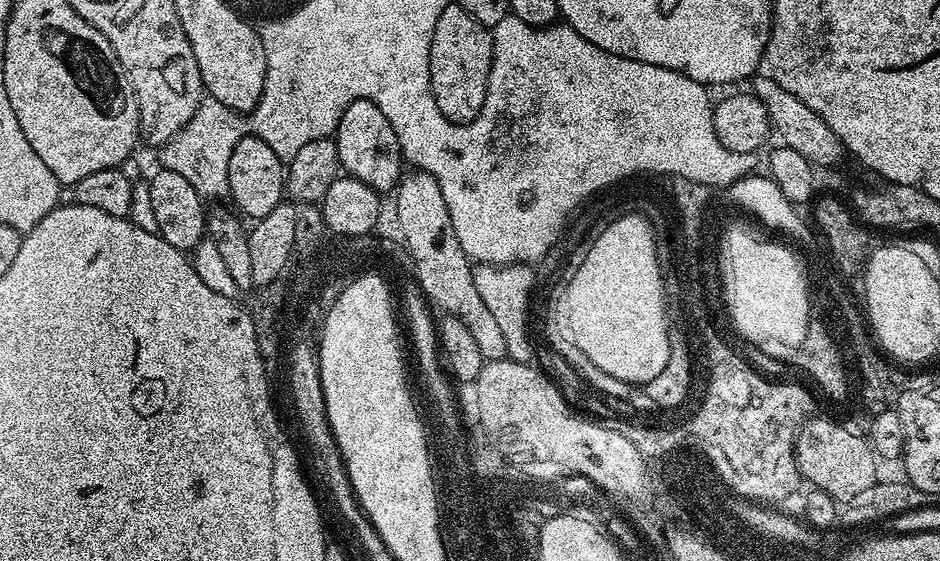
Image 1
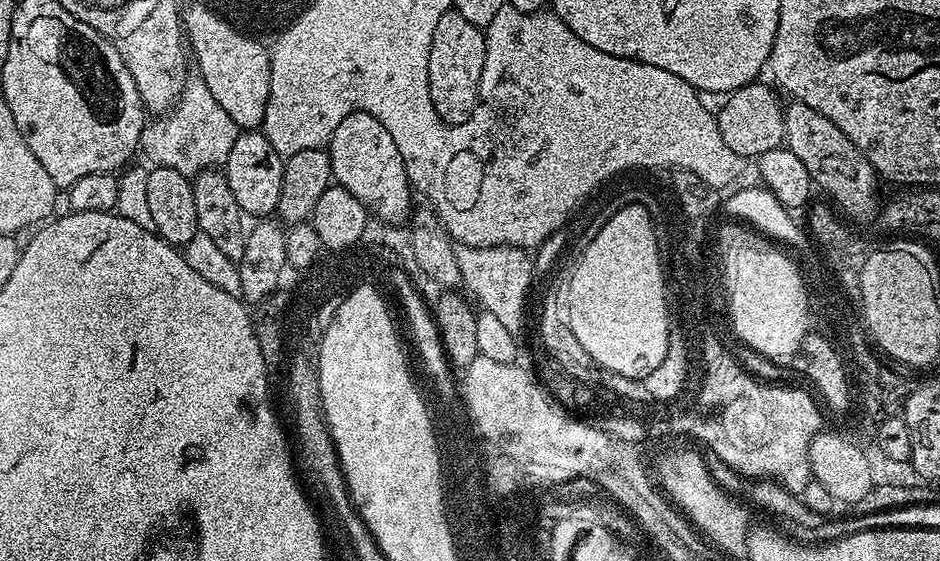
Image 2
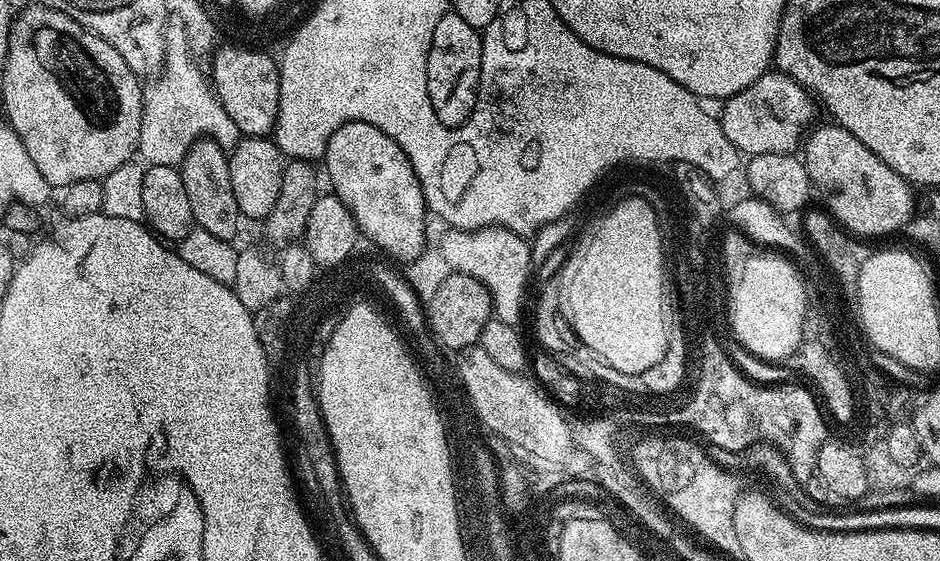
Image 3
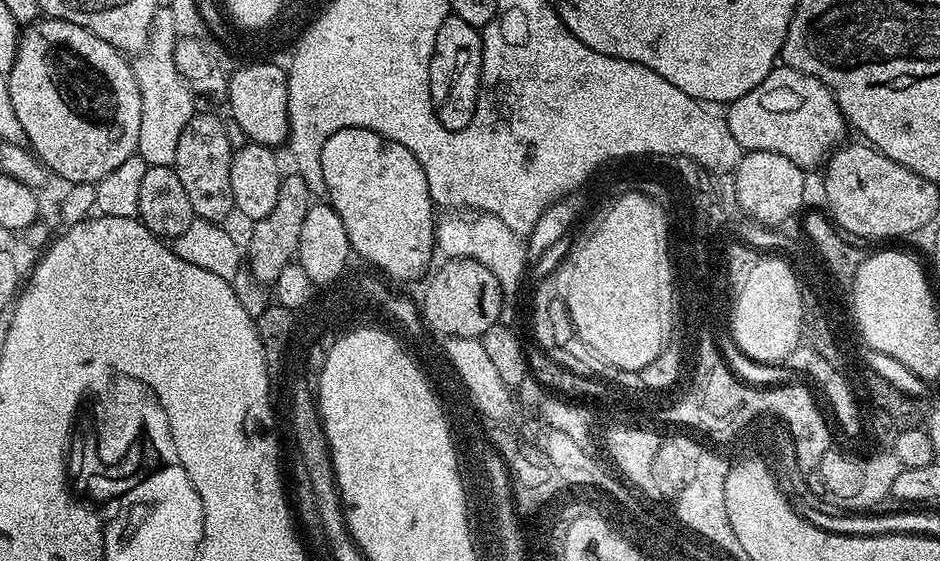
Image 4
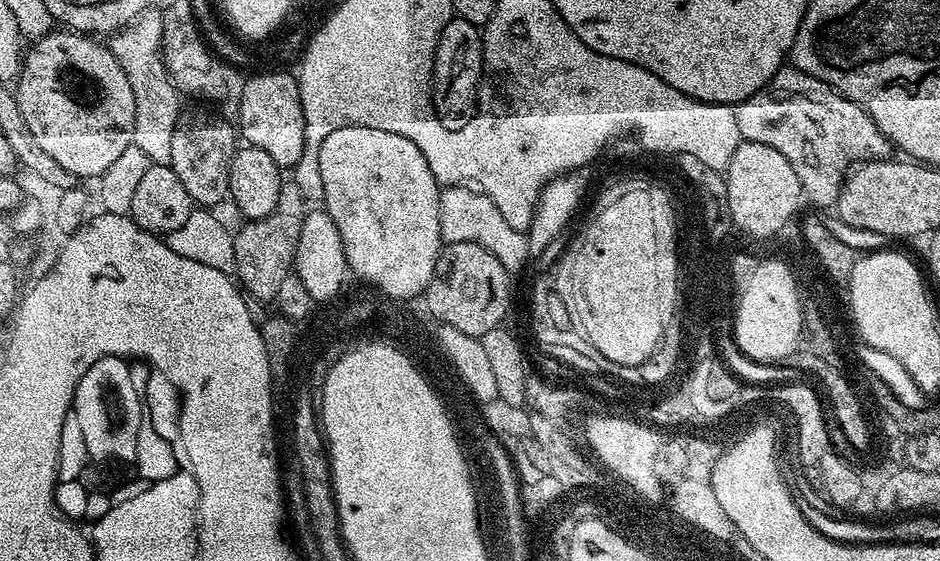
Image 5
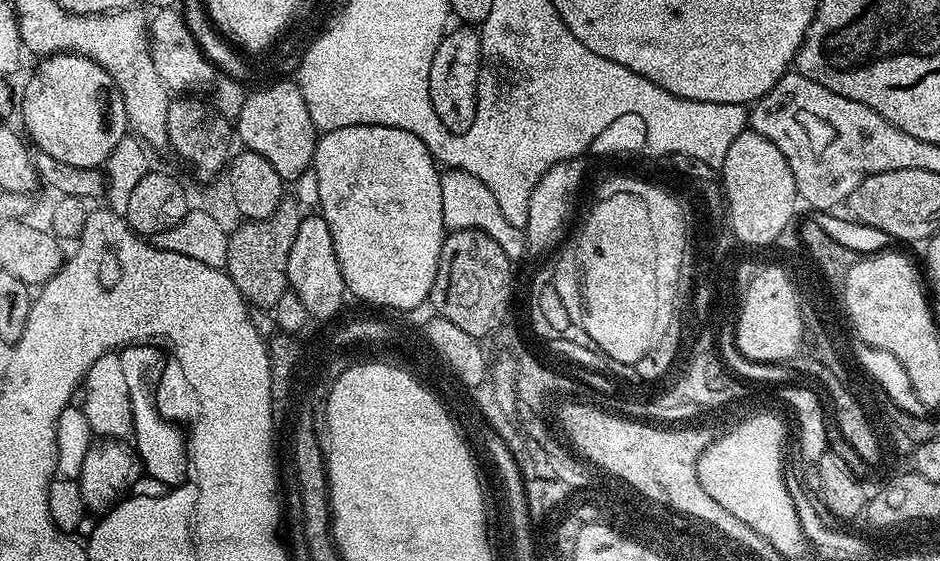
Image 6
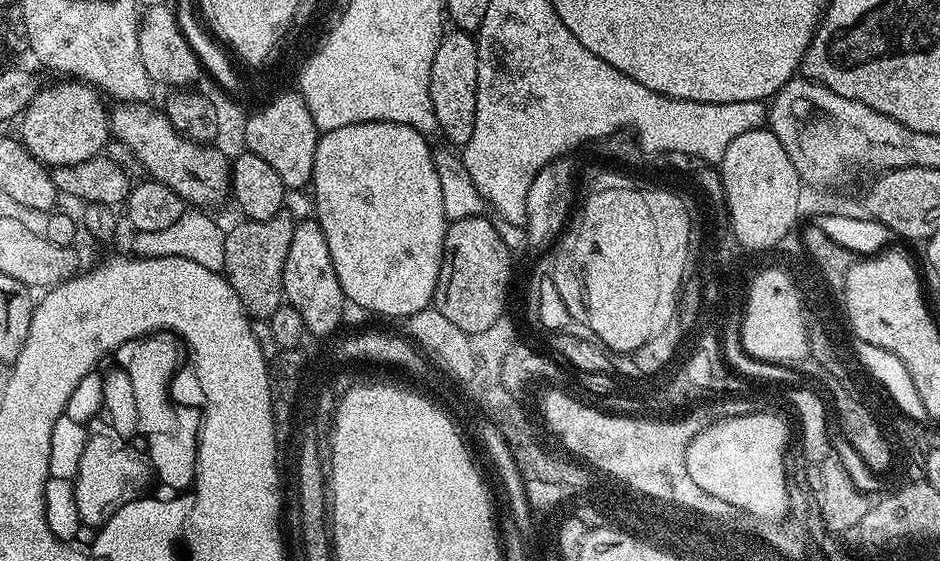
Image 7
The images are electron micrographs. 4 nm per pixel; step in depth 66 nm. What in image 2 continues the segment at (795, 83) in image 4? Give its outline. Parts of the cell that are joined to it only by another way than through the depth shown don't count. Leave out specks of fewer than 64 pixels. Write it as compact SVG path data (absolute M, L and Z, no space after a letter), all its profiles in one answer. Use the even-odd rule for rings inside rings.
M753 82L736 92L727 93L720 112L715 113L718 130L722 130L722 142L745 158L759 158L766 150L774 150L784 144L784 109L780 104L777 89L771 83Z

